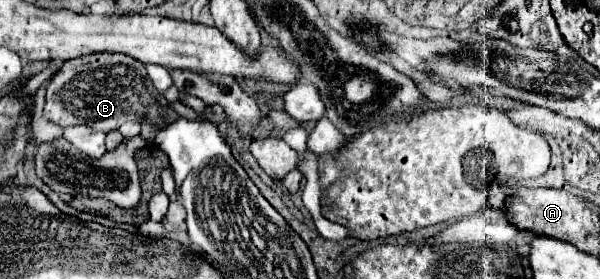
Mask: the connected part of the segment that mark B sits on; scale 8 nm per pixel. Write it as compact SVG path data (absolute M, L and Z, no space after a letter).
M98 52L68 60L48 82L44 116L58 126L88 124L94 130L116 130L126 120L144 120L144 140L154 142L156 134L168 124L176 122L180 114L168 108L168 100L154 90L146 66L132 56Z

